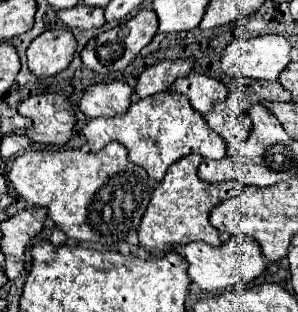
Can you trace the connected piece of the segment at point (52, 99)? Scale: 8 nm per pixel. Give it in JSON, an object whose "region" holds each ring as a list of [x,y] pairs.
{"region":[[[39,94],[31,96],[19,104],[19,114],[31,118],[33,126],[23,134],[29,136],[31,142],[61,148],[69,142],[75,116],[71,110],[71,100],[67,94]]]}

